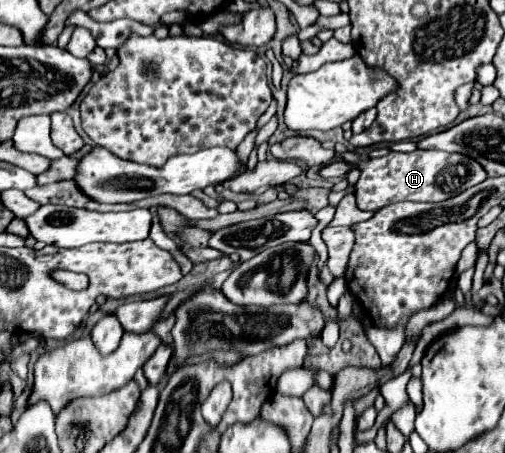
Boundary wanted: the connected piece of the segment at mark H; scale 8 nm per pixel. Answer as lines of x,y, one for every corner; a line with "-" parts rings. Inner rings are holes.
415,150
415,152
391,152
383,158
375,158
369,162
359,162
361,178
357,182
357,206
361,210
377,212
379,208
411,200
411,202
441,202
461,194
463,190
477,186
487,178
483,166
465,154
447,154
441,150

